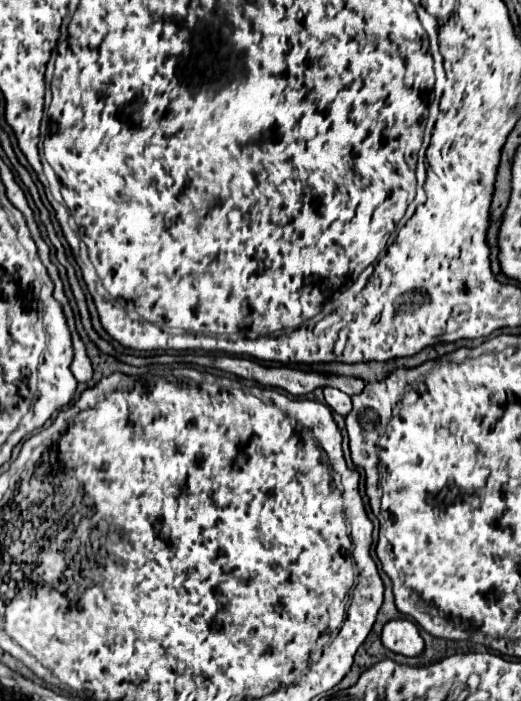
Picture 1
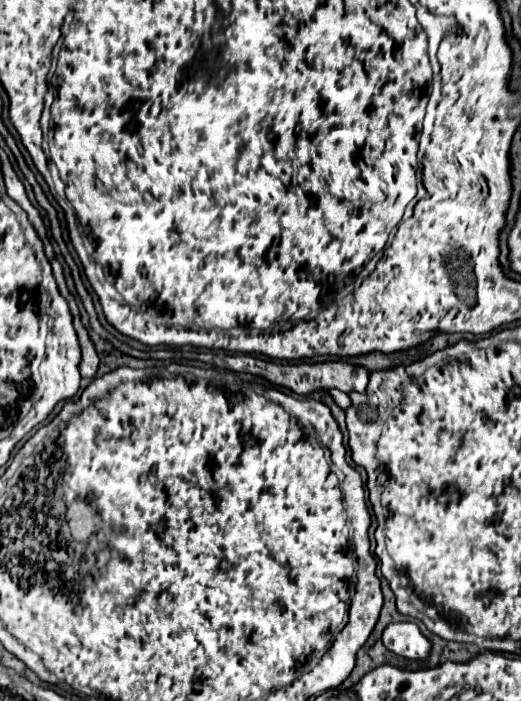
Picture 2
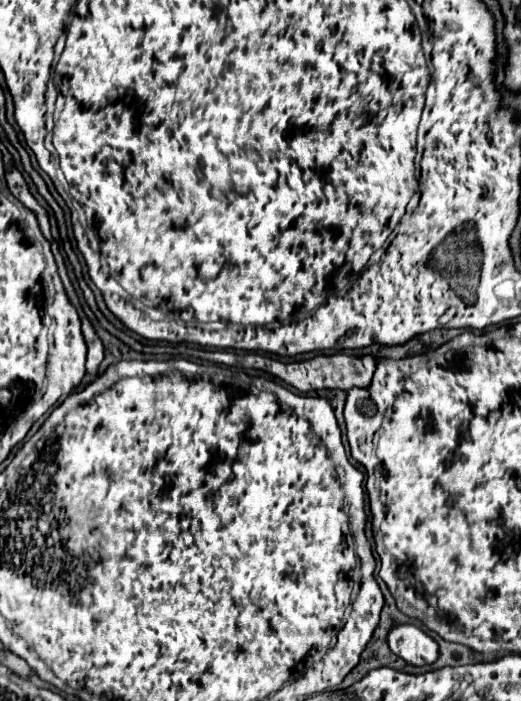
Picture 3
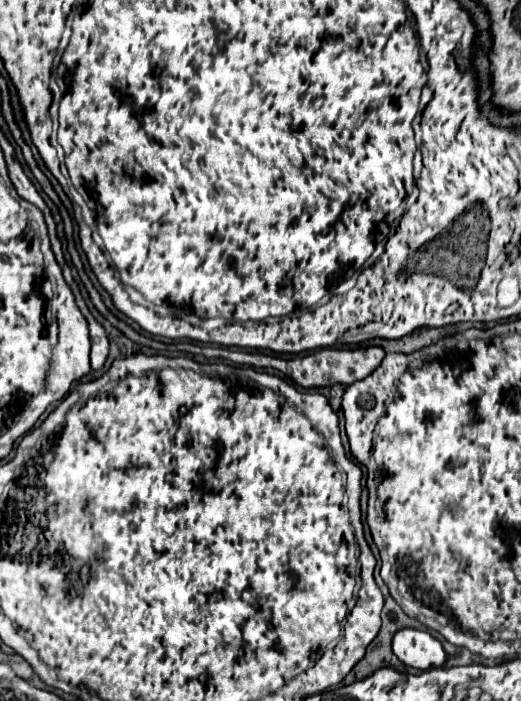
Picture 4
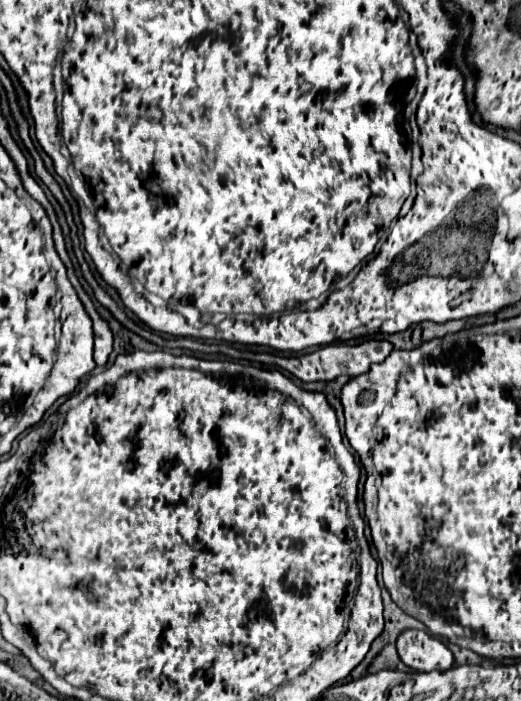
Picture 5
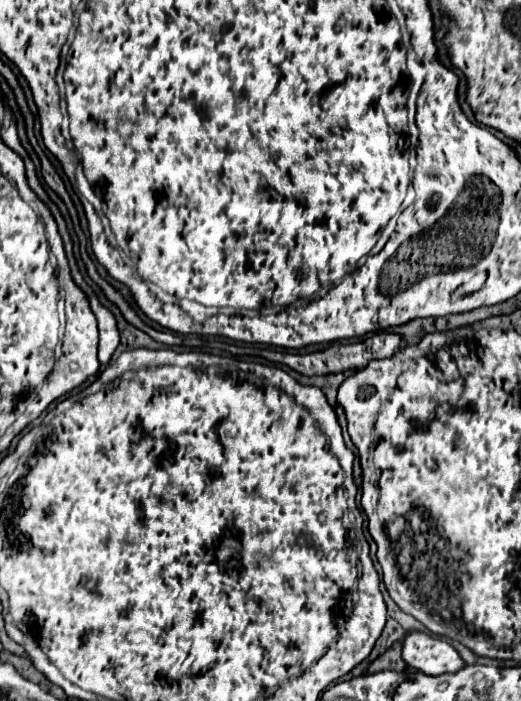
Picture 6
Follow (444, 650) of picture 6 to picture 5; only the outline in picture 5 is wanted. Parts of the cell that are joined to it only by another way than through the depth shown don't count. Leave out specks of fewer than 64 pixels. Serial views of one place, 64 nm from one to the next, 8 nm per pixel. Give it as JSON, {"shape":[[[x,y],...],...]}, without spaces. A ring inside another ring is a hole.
{"shape":[[[404,630],[396,640],[400,660],[420,672],[448,670],[454,666],[452,652],[424,630]]]}

